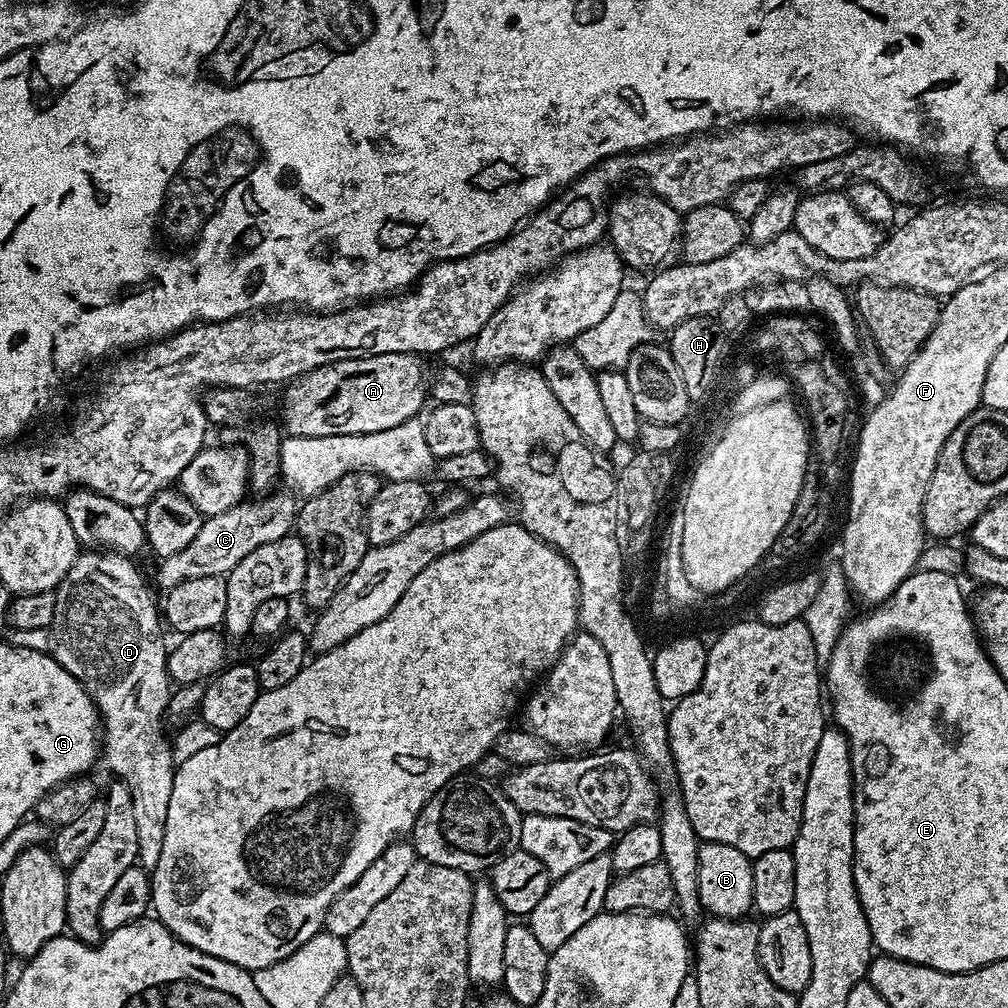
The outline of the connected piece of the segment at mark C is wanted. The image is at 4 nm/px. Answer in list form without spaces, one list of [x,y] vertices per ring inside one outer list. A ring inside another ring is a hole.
[[[273,490],[252,500],[245,498],[240,503],[230,506],[230,510],[222,510],[222,514],[214,514],[205,519],[198,530],[194,542],[186,546],[186,550],[178,550],[178,554],[170,554],[159,561],[156,582],[161,591],[167,592],[174,586],[190,578],[224,576],[234,566],[246,558],[258,546],[281,540],[293,531],[298,511],[297,497],[291,491]]]

